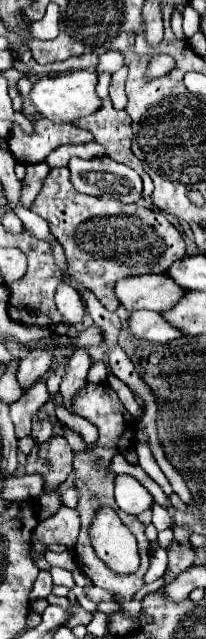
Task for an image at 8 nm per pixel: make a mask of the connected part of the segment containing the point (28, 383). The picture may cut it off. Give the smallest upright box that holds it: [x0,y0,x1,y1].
[16,351,54,391]

